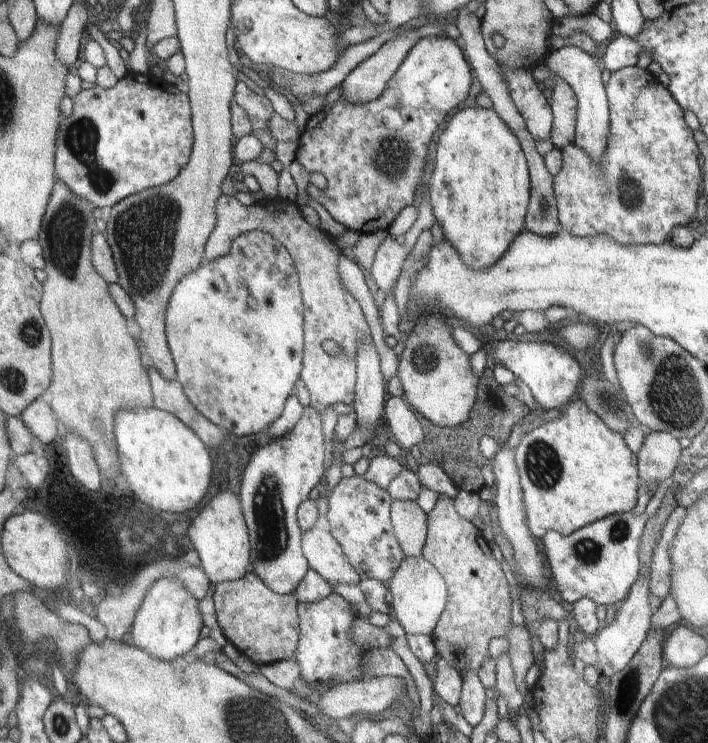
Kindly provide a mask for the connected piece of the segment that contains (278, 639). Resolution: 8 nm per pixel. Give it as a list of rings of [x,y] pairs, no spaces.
[[[252,570],[237,581],[216,584],[214,607],[224,637],[257,665],[294,659],[299,642],[299,600],[295,593],[278,594]]]

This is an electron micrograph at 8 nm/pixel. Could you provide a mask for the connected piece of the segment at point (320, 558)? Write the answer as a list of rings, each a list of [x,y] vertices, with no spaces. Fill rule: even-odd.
[[[316,526],[307,530],[302,544],[311,569],[321,574],[331,587],[337,584],[359,587],[362,582],[360,574],[329,529]]]

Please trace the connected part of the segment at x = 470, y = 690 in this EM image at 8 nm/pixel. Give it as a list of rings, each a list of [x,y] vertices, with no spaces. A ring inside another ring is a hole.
[[[472,670],[462,672],[462,687],[457,708],[469,726],[477,726],[481,722],[484,709],[484,686],[479,682],[476,672]]]

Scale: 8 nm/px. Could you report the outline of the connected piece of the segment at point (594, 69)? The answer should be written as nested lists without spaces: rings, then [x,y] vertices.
[[[565,46],[558,50],[549,51],[542,63],[573,90],[576,114],[572,144],[583,150],[585,156],[589,156],[589,160],[599,162],[601,154],[605,152],[607,136],[609,135],[608,103],[601,81],[601,63],[598,58],[575,46]]]

